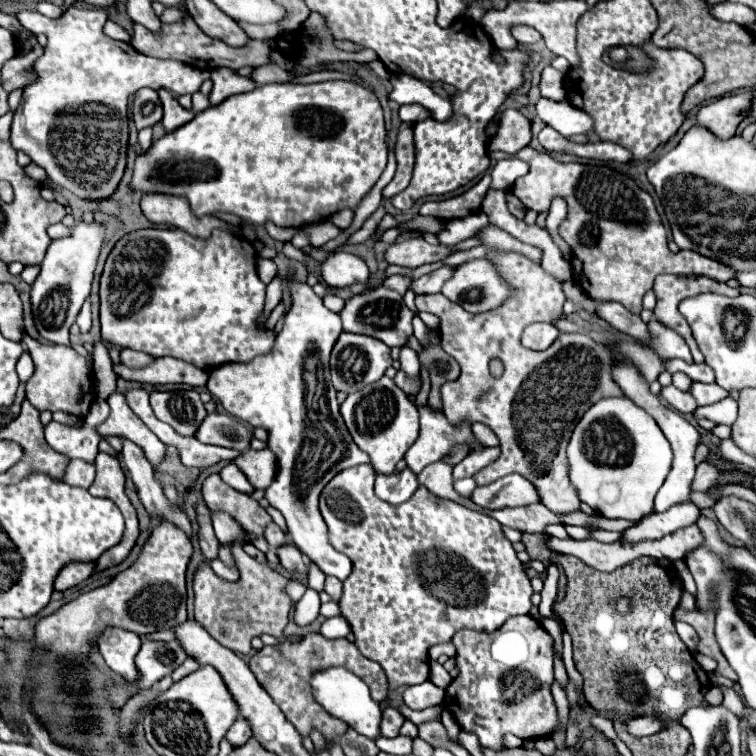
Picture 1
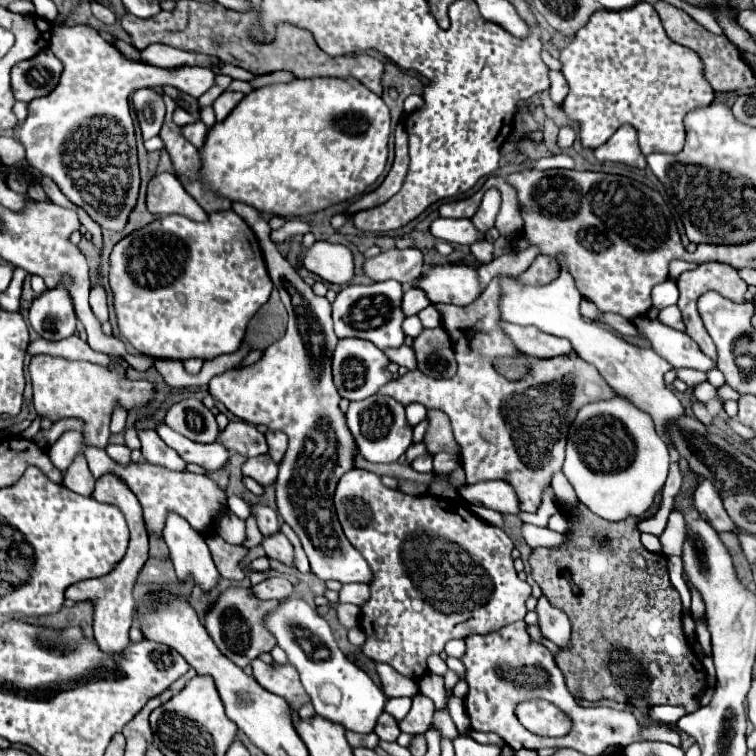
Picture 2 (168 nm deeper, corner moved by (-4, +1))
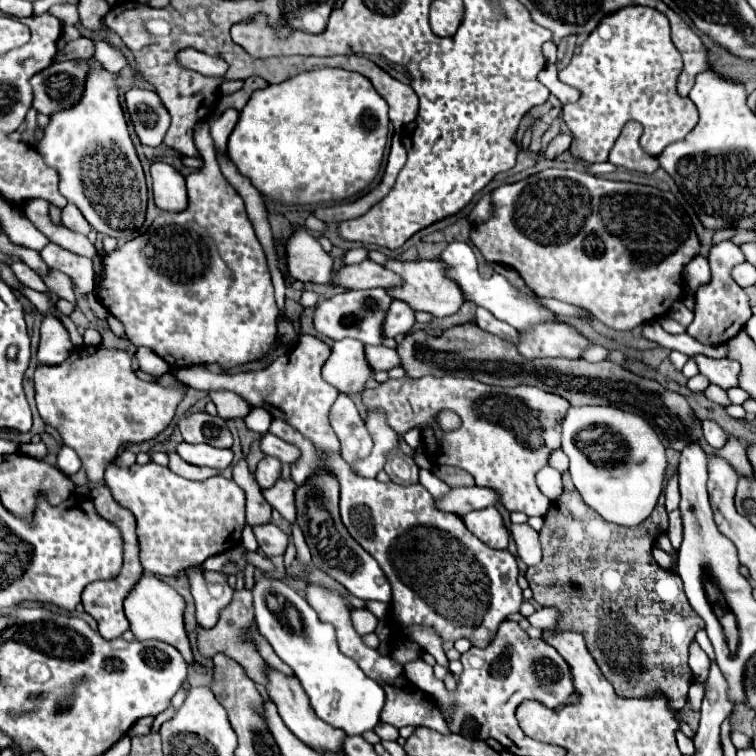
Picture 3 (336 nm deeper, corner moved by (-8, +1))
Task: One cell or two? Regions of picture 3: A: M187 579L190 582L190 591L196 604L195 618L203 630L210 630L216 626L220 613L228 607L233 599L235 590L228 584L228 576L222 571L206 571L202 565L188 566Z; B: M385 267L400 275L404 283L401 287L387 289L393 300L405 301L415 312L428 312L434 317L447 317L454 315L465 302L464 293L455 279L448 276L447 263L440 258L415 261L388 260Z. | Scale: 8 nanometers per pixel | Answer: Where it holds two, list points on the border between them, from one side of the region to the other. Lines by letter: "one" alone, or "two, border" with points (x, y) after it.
A: one
B: one

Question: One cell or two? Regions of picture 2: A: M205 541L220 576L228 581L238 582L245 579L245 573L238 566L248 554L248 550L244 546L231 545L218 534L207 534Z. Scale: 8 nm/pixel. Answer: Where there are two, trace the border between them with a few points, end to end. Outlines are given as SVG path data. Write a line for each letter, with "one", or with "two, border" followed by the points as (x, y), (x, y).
A: one

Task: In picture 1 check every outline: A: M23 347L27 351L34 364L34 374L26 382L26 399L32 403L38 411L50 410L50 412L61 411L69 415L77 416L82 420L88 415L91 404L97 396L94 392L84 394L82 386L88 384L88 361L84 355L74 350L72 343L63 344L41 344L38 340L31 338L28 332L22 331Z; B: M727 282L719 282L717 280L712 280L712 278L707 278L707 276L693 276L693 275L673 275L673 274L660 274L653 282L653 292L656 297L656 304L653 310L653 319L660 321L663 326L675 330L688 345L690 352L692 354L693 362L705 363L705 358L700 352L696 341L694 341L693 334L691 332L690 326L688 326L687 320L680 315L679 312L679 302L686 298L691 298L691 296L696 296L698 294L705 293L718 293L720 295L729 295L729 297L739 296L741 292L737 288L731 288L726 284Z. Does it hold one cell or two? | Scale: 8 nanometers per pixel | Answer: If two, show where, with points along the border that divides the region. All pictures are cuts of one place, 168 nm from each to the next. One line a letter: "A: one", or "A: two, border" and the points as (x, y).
A: one
B: one

